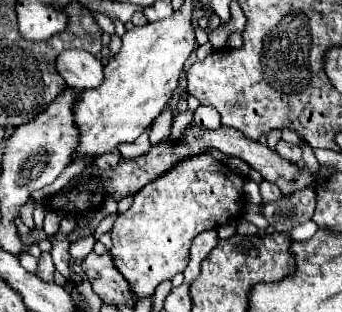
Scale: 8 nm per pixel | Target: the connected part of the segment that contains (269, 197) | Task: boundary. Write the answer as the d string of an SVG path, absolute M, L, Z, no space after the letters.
M263 180L261 184L261 196L263 196L263 204L265 202L273 202L273 200L277 200L281 198L281 192L279 192L279 188L275 186L275 184L269 184L267 180Z

